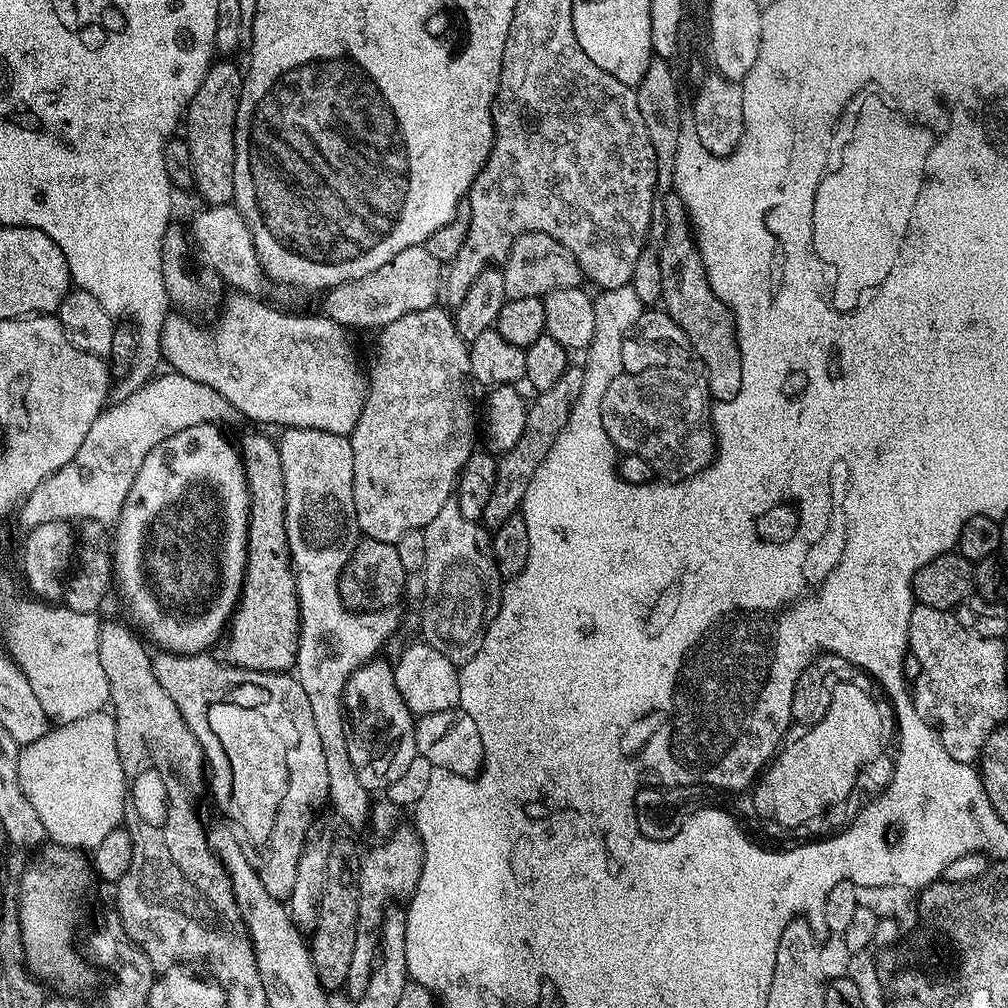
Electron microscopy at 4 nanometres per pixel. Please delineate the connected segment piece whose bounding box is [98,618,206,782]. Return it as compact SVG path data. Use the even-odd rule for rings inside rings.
M101 619L98 630L98 658L110 682L110 711L116 717L116 741L124 770L136 770L142 760L142 752L152 754L152 762L158 762L156 752L164 752L164 778L178 778L192 782L205 779L206 761L198 738L186 726L174 698L162 690L152 670L152 656L130 629L118 620Z

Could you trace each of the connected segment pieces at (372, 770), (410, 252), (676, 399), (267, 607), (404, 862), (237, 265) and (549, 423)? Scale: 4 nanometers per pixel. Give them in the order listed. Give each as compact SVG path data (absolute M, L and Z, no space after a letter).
M381 658L363 664L344 687L344 719L348 729L350 762L358 774L358 782L376 794L409 775L412 759L416 757L416 728L412 712L402 702L394 682L394 668Z
M423 244L410 246L402 254L394 254L386 266L370 270L362 278L354 278L323 293L323 315L341 324L345 330L373 328L379 330L414 310L426 310L437 303L442 292L442 266Z
M679 364L678 366L662 366L654 370L642 370L641 372L623 371L619 376L614 378L614 382L610 382L606 386L606 394L602 394L600 399L600 424L606 430L608 442L621 453L638 454L638 458L646 458L646 462L650 462L653 473L657 477L660 476L676 476L675 478L692 478L696 473L703 472L714 459L714 433L712 431L712 414L713 405L710 403L708 395L708 377L703 371L692 369L688 364Z
M252 432L244 441L239 441L238 451L244 461L244 477L248 483L248 565L244 568L244 585L240 591L240 602L236 611L232 613L232 619L228 622L226 635L223 637L224 649L218 652L220 663L234 668L246 670L258 670L259 672L288 672L296 663L296 651L298 650L297 634L300 632L300 607L298 606L298 594L296 593L296 576L292 573L292 559L290 558L290 546L286 538L286 522L284 521L284 479L282 478L282 466L280 465L280 449L277 441L260 432Z
M399 826L387 836L373 852L363 853L362 859L358 864L356 873L356 885L358 886L358 922L356 923L356 941L354 942L354 954L350 958L350 974L346 978L344 988L348 992L349 1001L356 1001L362 998L362 993L366 991L366 985L370 982L370 974L372 966L376 962L378 949L380 946L380 938L377 933L380 930L380 923L384 917L384 909L389 907L391 896L411 897L413 890L418 886L418 878L422 878L422 866L424 865L424 847L420 841L420 835L416 833L415 827Z
M214 204L197 211L191 224L190 240L194 245L195 255L196 252L200 255L201 262L206 267L213 268L217 272L215 275L225 285L229 284L229 289L259 297L264 284L266 285L266 277L243 214L232 204Z
M569 366L566 374L562 374L562 378L558 378L558 382L554 382L554 386L550 386L550 390L535 393L536 401L528 404L526 430L522 430L522 438L518 438L514 447L499 457L496 465L494 490L486 502L482 517L485 528L494 530L498 526L502 526L502 522L506 522L506 518L515 516L521 511L528 495L530 478L534 478L538 466L544 464L546 454L550 454L550 450L554 446L554 438L558 438L558 434L562 434L562 426L568 424L570 410L576 406L578 394L583 392L583 367Z

